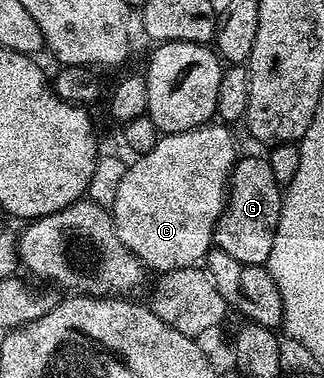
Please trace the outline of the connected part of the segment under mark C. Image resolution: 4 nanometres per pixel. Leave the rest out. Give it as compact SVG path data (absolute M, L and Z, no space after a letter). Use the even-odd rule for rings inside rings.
M204 125L176 135L163 135L157 145L153 145L149 153L138 156L135 163L128 166L125 177L121 177L117 197L113 197L113 205L109 209L115 232L121 245L132 251L144 268L151 270L152 267L155 273L196 266L212 250L215 222L227 202L229 176L237 158L232 128L215 126Z

